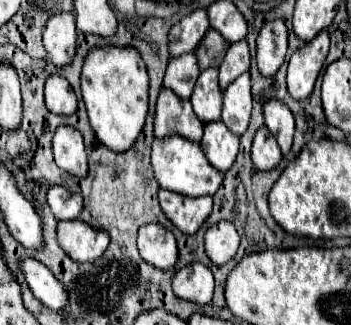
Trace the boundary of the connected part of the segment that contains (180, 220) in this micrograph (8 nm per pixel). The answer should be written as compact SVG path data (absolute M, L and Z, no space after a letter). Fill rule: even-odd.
M170 190L158 192L158 202L166 218L184 234L196 234L212 212L212 198L190 198Z

